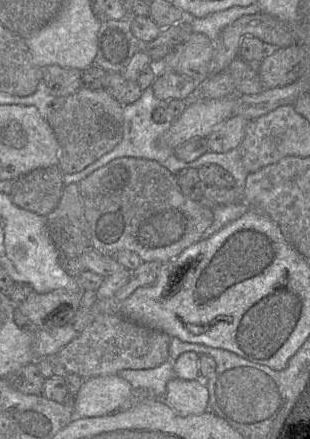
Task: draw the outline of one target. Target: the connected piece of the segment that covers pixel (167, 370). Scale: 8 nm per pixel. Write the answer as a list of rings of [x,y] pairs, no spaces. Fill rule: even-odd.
[[[169,358],[149,369],[125,369],[117,375],[128,381],[134,391],[145,391],[151,397],[164,399],[167,383],[174,377],[173,361]]]

